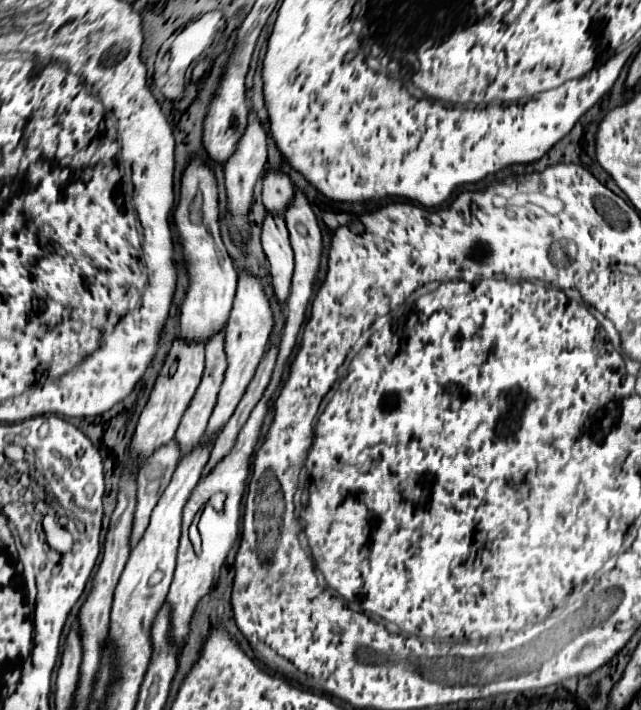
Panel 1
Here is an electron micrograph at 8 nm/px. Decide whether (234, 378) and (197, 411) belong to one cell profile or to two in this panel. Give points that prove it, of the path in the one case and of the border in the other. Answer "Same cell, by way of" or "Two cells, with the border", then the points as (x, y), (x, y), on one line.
Two cells, with the border (203, 439), (211, 413), (215, 408), (221, 385), (223, 384), (225, 371), (227, 370), (224, 332)

